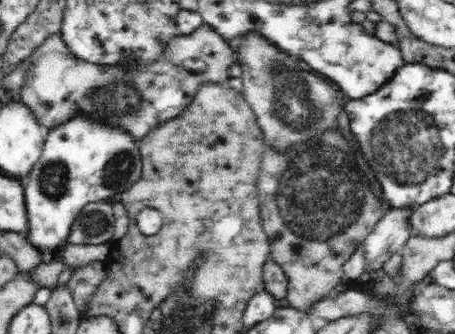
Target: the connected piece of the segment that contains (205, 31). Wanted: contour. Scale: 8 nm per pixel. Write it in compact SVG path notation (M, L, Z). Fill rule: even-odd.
M205 23L190 36L173 37L157 61L132 70L105 68L78 60L68 51L61 34L55 33L31 55L32 66L19 90L20 100L48 129L66 122L74 112L83 110L93 118L102 116L116 122L121 130L126 130L139 141L156 126L182 114L204 83L228 83L228 68L235 63L233 44Z

